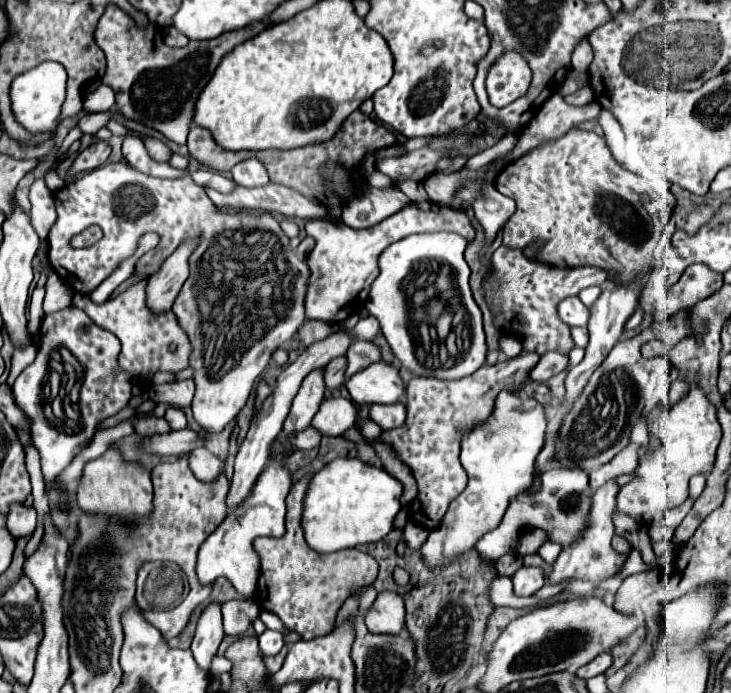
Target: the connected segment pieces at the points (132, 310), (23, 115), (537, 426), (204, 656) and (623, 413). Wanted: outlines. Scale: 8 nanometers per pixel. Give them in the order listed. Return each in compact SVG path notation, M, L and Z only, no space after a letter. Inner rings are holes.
M140 280L120 292L116 298L106 300L104 304L94 304L90 296L76 294L74 296L74 306L82 308L98 326L114 332L118 340L122 342L122 352L118 356L118 370L132 374L132 386L140 384L148 388L150 386L150 376L156 372L180 372L190 366L190 352L192 344L188 342L188 336L180 322L176 322L176 314L172 310L166 312L152 312L146 304L146 280ZM168 344L176 344L176 350L172 352Z
M40 62L32 70L16 76L10 86L14 120L30 134L54 134L60 126L62 100L66 96L66 70L58 62Z
M502 390L488 420L462 434L460 460L468 472L468 486L450 504L444 522L430 532L426 544L420 548L430 566L442 564L456 554L474 548L484 532L494 530L500 524L510 498L532 484L534 462L546 442L546 428L546 408L542 402L518 392Z
M210 604L198 620L196 636L194 636L192 648L190 648L192 656L196 658L196 664L200 664L200 670L204 670L204 672L210 670L210 662L216 656L216 650L218 650L222 638L224 638L224 630L222 630L220 604Z
M680 310L678 314L670 316L666 322L654 322L646 332L642 330L630 340L618 342L612 348L612 352L604 358L604 362L594 370L592 378L584 386L580 398L574 402L572 410L564 416L562 426L558 430L554 460L558 460L564 468L580 468L584 472L596 470L602 464L610 462L630 442L630 430L640 420L644 410L646 400L642 390L646 382L650 378L668 376L670 368L668 360L648 360L640 352L634 352L644 342L648 342L646 334L648 336L652 334L652 338L672 348L676 342L680 342L684 336L690 334L690 326L686 324L686 310Z

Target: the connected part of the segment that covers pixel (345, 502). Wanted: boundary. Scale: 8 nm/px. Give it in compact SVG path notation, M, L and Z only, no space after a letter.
M336 458L316 472L308 484L302 516L304 538L316 552L338 552L380 542L394 530L400 496L402 484L384 468L370 466L358 458Z

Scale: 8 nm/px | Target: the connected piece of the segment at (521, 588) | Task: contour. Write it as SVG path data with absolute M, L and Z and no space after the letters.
M522 566L512 576L512 584L514 584L514 594L516 596L532 596L534 592L538 592L544 586L544 574L542 574L540 568Z

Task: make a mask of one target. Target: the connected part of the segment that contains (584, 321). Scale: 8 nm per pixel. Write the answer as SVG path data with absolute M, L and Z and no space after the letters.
M572 296L558 304L558 316L568 326L588 326L590 310L580 302L580 298Z

